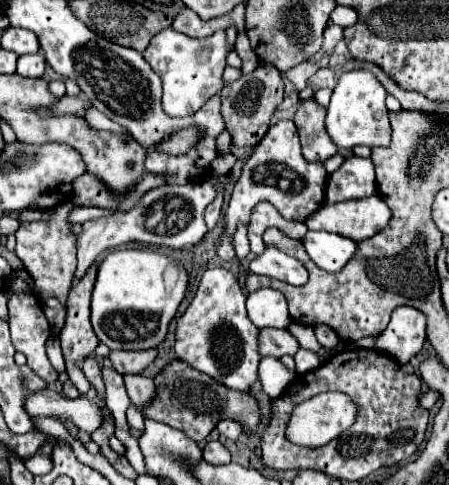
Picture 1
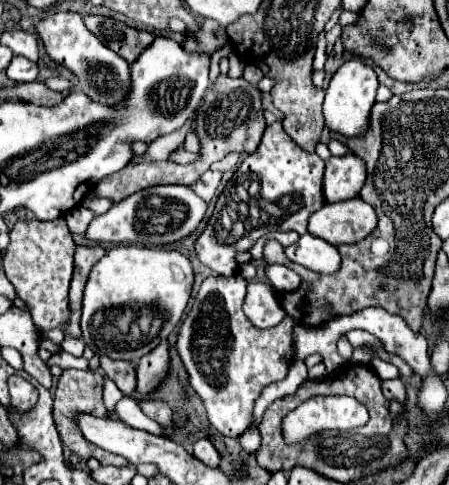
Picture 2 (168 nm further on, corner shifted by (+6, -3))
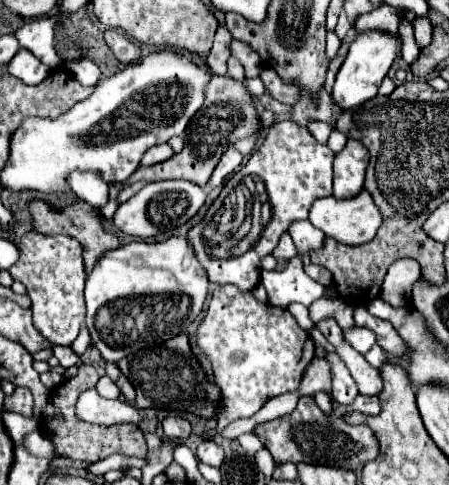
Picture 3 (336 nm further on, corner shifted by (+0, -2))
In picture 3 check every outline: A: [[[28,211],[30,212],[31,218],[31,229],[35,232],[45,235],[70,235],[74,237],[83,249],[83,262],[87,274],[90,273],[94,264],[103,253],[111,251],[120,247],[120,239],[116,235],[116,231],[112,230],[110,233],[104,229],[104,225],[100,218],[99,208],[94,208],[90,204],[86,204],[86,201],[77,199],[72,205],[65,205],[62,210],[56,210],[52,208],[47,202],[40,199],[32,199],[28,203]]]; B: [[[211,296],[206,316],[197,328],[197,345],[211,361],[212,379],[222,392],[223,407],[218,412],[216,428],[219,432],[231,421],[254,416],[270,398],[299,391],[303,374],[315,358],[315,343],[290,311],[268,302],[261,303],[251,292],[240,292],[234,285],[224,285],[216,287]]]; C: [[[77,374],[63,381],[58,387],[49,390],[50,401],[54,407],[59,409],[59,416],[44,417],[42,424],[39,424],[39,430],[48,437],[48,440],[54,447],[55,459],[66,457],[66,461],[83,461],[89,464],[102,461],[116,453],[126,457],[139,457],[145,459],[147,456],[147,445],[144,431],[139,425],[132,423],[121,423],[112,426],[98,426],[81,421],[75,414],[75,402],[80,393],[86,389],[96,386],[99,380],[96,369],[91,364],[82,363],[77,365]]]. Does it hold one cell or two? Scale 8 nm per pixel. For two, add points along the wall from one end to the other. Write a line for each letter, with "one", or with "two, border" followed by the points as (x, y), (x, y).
A: one
B: one
C: one

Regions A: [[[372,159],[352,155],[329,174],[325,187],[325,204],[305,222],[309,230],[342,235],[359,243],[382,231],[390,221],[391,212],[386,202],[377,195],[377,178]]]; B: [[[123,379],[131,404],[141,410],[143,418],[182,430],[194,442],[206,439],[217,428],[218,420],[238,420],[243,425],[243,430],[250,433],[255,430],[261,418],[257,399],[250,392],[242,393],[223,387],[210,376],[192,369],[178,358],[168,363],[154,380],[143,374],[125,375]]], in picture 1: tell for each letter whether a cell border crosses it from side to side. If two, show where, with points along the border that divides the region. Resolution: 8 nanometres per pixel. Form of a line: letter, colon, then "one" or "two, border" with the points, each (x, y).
A: two, border (376, 195), (373, 194), (362, 198), (352, 198), (325, 204)
B: two, border (154, 380), (156, 385), (155, 396), (141, 410)

